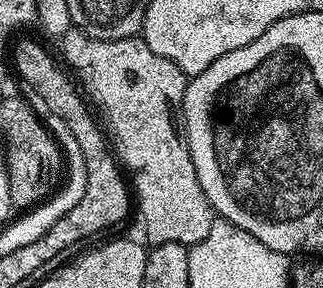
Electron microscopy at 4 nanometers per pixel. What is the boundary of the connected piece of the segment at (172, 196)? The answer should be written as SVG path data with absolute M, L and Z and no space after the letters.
M72 29L61 36L61 43L62 62L77 79L79 74L78 82L85 91L87 86L88 93L103 106L103 115L111 126L114 154L129 176L137 215L139 211L143 218L146 242L179 243L190 249L205 241L217 216L201 189L201 181L197 181L191 151L177 122L177 105L183 102L188 76L161 53L153 53L141 37L94 39Z

